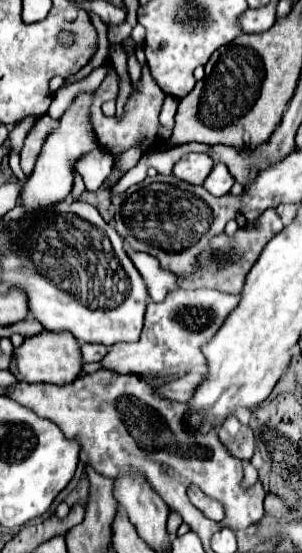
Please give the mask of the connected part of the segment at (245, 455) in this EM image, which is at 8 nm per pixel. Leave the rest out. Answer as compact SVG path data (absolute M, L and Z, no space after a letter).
M227 416L221 428L217 430L217 434L221 442L227 446L227 450L231 450L233 456L241 460L249 460L253 456L253 448L255 448L253 430L241 424L235 416Z

